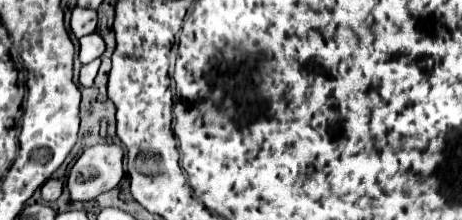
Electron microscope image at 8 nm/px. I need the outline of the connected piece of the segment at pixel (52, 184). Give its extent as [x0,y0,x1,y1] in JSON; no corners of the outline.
[41,179,63,203]

